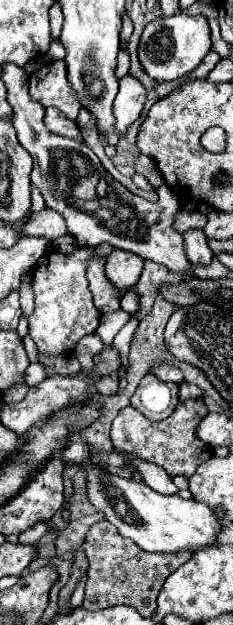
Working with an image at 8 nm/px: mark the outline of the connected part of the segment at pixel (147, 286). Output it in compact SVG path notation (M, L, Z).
M145 260L144 268L140 276L140 281L136 283L136 291L142 295L140 297L140 305L142 305L142 311L140 311L140 317L148 315L154 301L156 301L156 287L162 285L162 283L174 283L174 281L180 281L182 273L172 273L168 267L160 265L160 263L154 263L154 261Z

